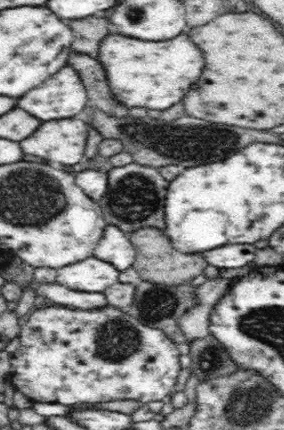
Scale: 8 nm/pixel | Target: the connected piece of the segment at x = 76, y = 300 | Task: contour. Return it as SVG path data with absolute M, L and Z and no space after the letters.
M38 281L31 282L30 287L35 289L36 295L43 295L43 297L51 299L53 303L58 303L59 306L81 308L82 310L109 307L109 303L107 303L103 293L75 291L67 289L67 287L61 287L57 283L43 284Z

